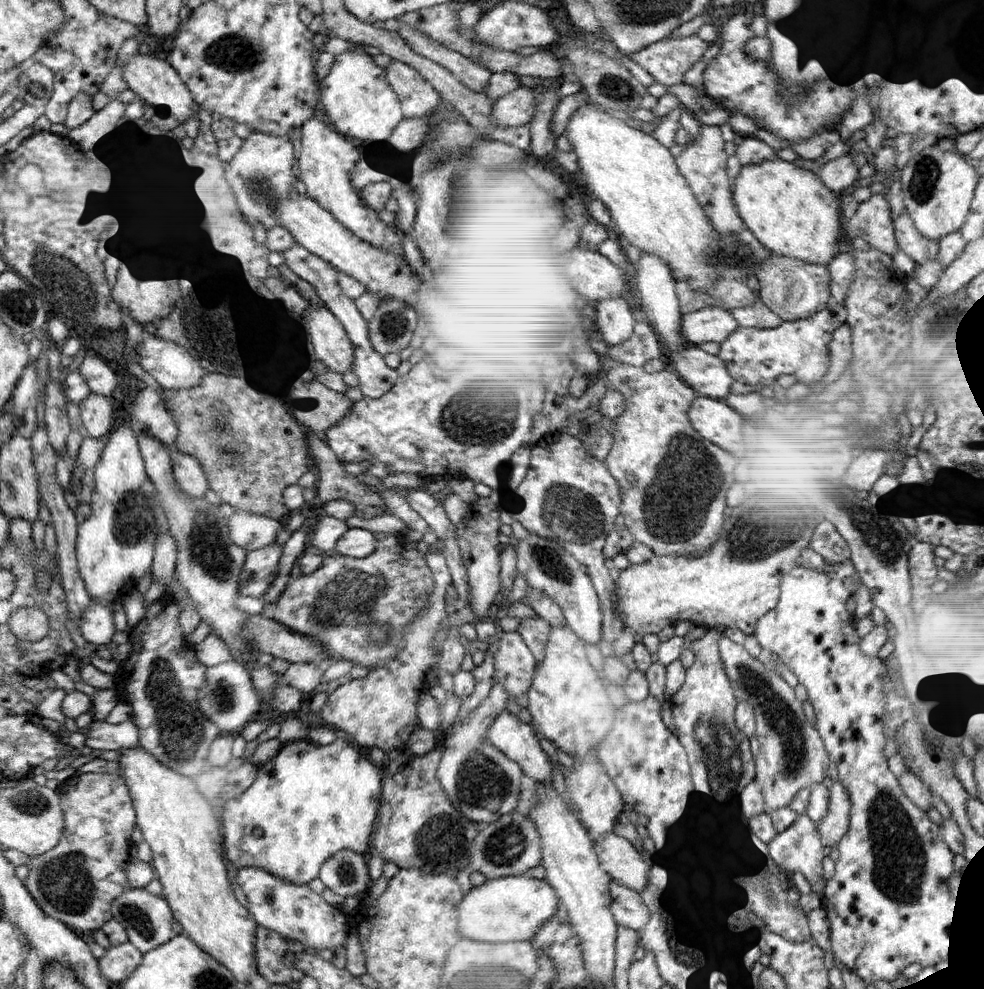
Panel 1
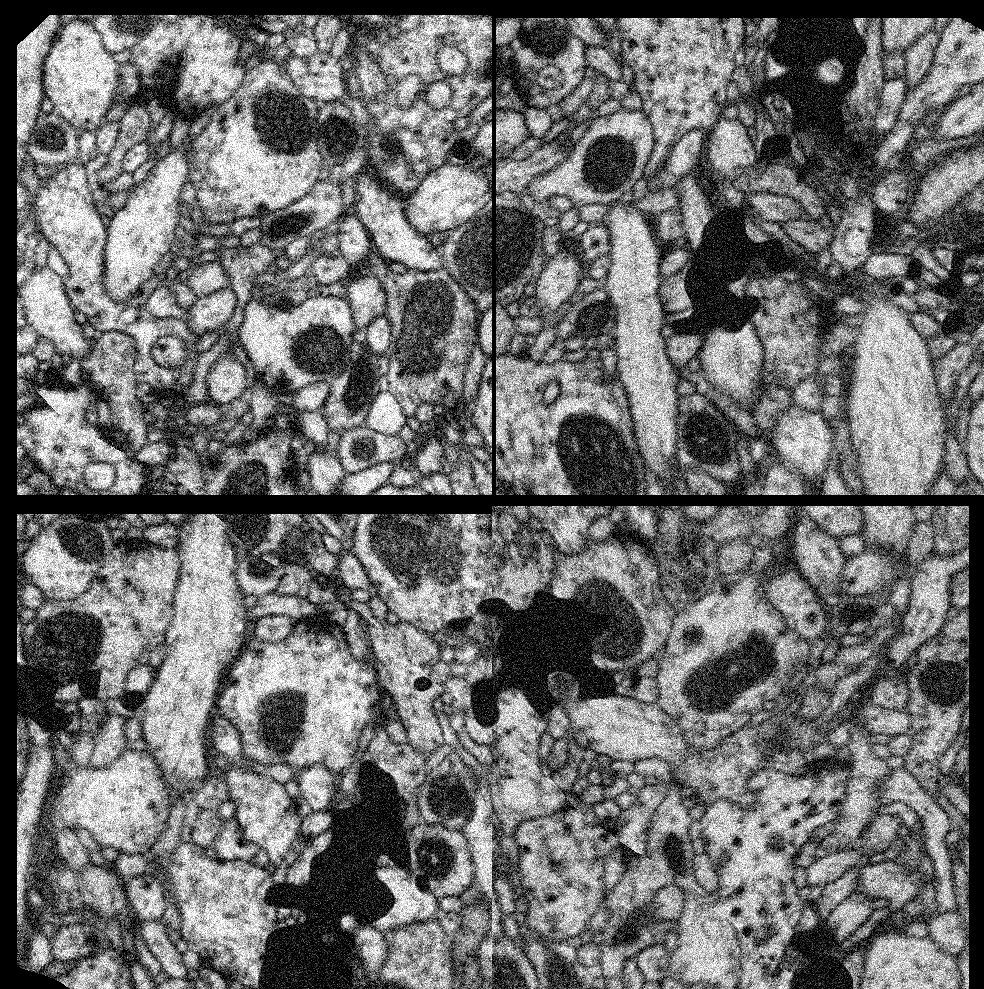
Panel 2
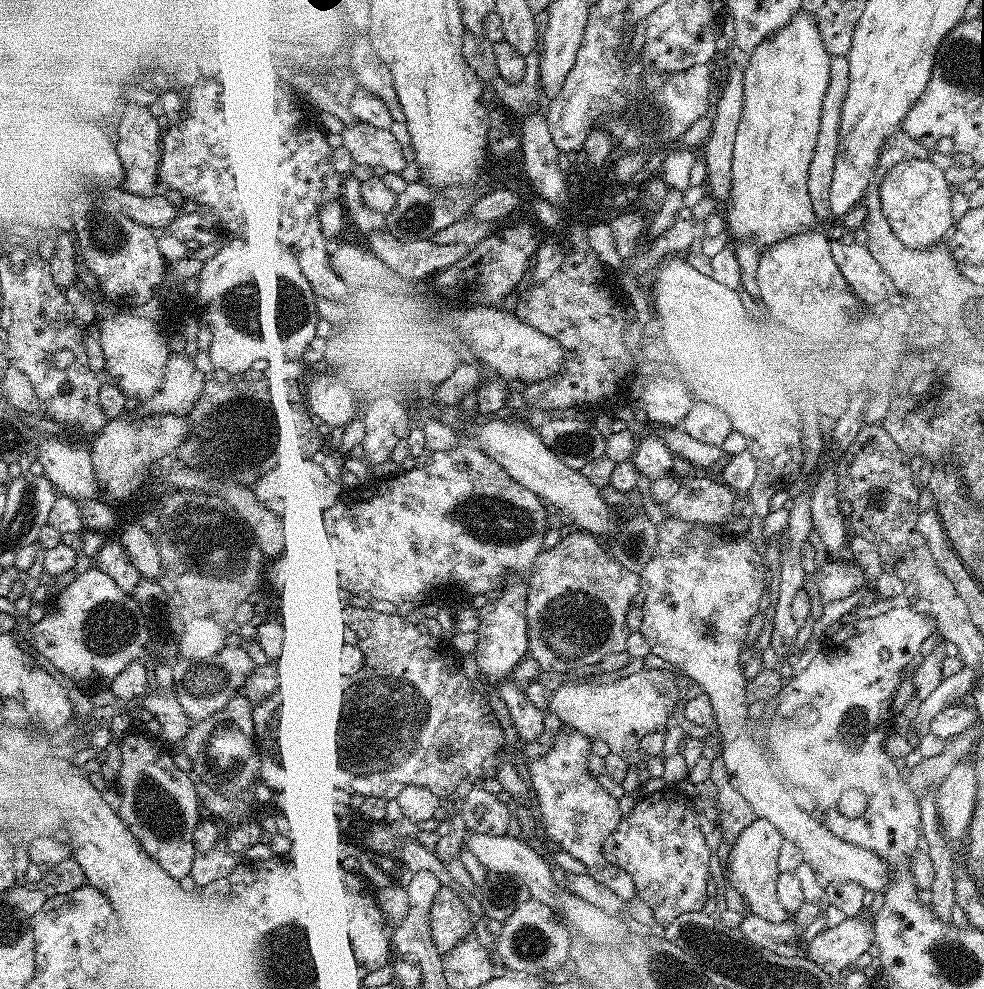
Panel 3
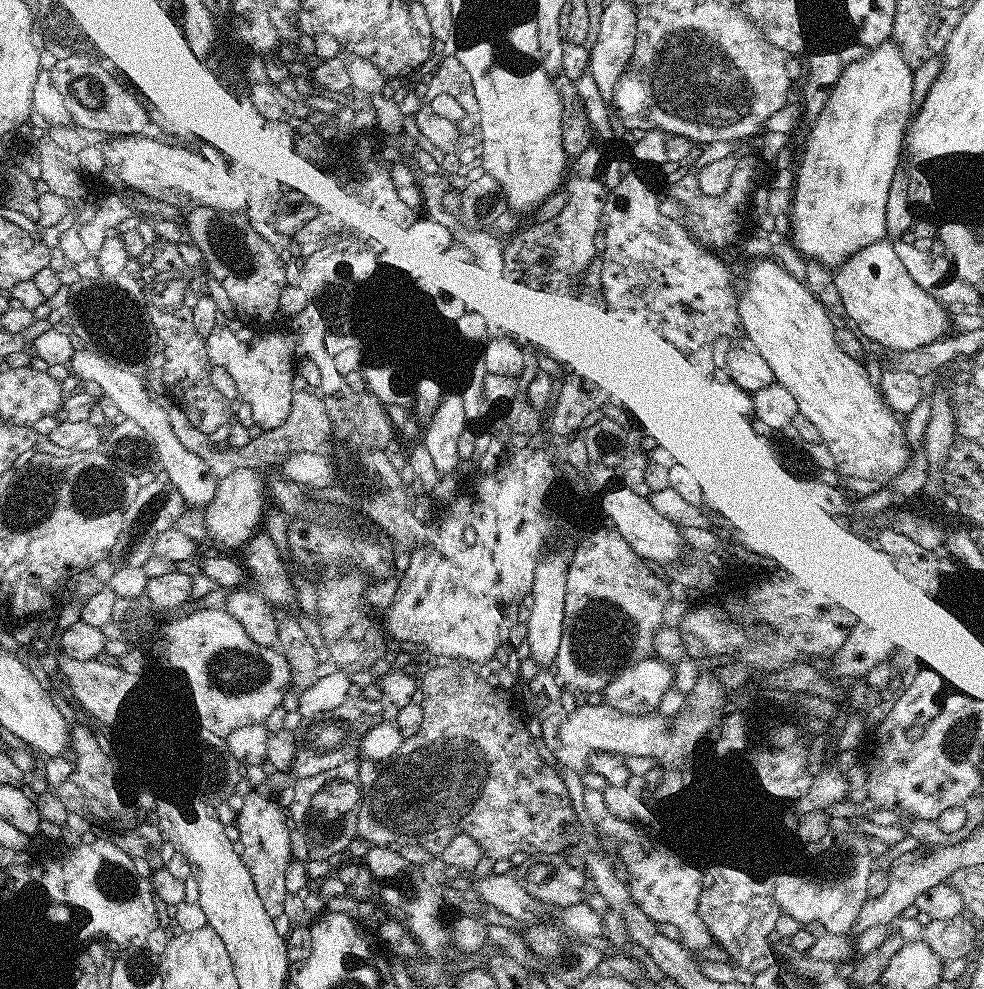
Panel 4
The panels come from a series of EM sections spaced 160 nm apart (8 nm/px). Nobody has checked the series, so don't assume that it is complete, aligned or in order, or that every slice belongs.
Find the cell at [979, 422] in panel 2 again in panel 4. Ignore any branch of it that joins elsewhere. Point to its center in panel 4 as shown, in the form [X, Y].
[876, 291]

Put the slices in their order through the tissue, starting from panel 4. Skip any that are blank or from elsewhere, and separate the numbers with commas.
4, 3, 2, 1

